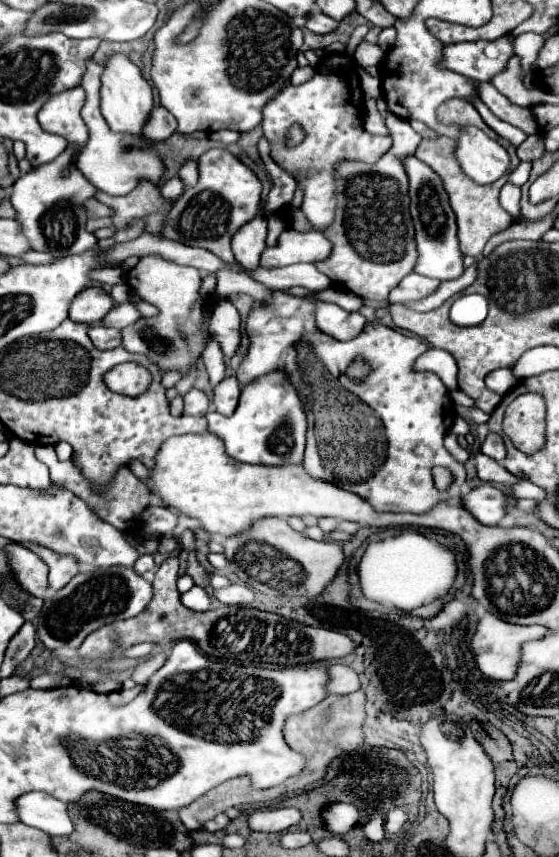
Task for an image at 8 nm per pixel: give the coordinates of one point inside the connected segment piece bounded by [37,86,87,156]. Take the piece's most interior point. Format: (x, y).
(60, 114)

